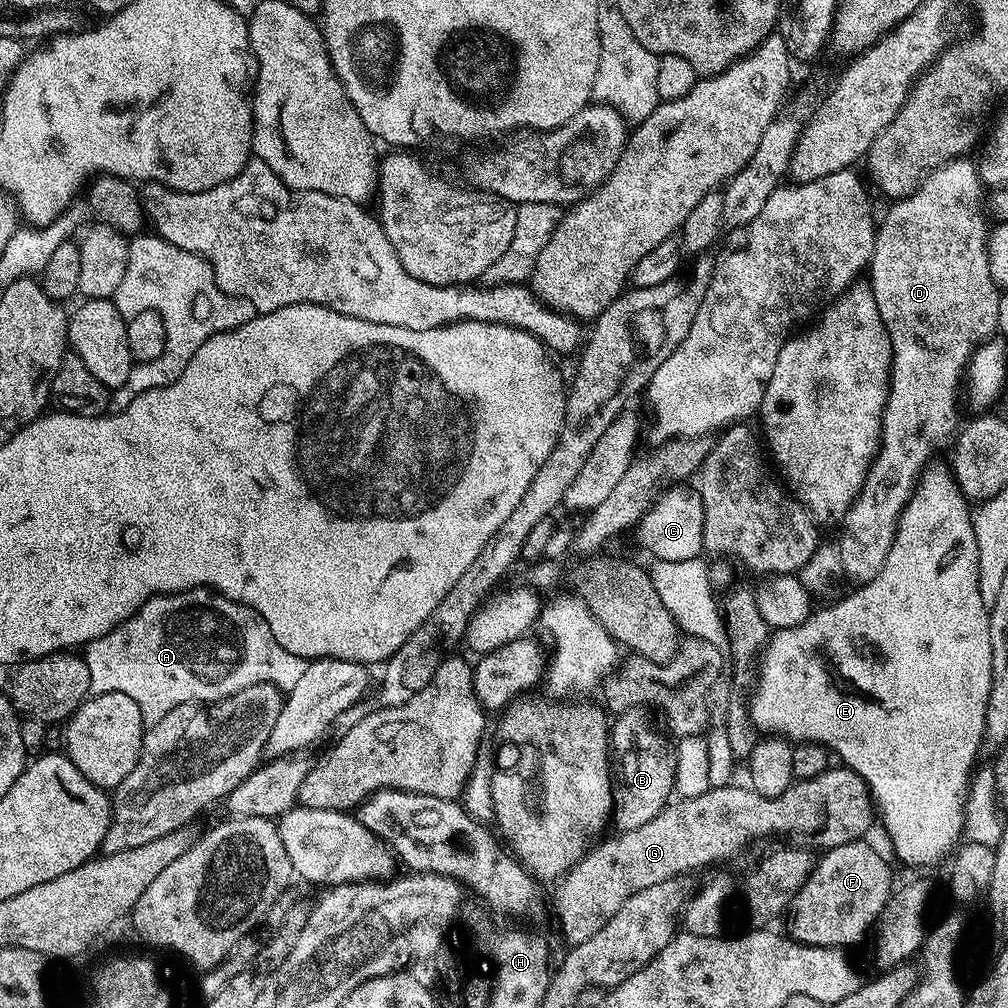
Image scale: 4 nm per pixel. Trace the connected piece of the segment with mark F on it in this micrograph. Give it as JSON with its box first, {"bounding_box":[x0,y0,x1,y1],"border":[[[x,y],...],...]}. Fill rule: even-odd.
{"bounding_box":[790,839,894,950],"border":[[[867,839],[855,840],[854,842],[846,842],[842,846],[834,846],[827,849],[823,853],[824,856],[815,861],[812,873],[806,878],[805,884],[796,892],[790,905],[790,915],[792,914],[792,932],[790,931],[791,939],[796,940],[799,944],[809,944],[810,946],[822,946],[823,948],[842,948],[845,950],[851,949],[851,944],[856,944],[864,935],[866,937],[873,931],[876,920],[882,914],[883,908],[886,906],[889,899],[894,893],[894,885],[892,886],[892,872],[888,869],[888,864],[868,845]]]}

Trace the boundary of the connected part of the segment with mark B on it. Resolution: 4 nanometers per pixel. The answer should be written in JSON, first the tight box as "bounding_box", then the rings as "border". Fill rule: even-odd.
{"bounding_box":[609,707,676,832],"border":[[[645,707],[632,708],[619,713],[611,723],[609,731],[609,749],[613,767],[612,824],[620,824],[622,832],[636,830],[658,815],[669,803],[675,789],[676,756],[673,747],[652,726],[651,713]]]}

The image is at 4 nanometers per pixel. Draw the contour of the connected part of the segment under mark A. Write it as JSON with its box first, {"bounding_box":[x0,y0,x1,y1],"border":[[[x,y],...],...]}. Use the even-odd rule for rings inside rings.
{"bounding_box":[82,588,309,725],"border":[[[187,588],[185,592],[153,594],[128,620],[122,621],[114,630],[91,640],[82,652],[90,670],[90,686],[97,696],[107,692],[126,694],[138,702],[145,725],[157,724],[170,710],[193,702],[224,700],[238,690],[255,684],[275,684],[287,690],[306,674],[309,661],[298,654],[290,654],[270,634],[270,626],[250,606],[234,602],[230,598],[213,594],[207,588]]]}

